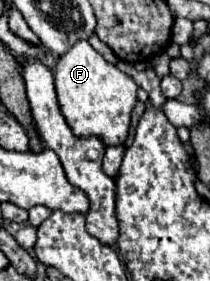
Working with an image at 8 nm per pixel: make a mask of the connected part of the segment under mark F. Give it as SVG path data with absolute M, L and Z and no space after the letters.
M77 41L69 53L61 55L55 69L55 89L61 113L75 137L99 137L105 147L123 145L131 125L131 111L137 103L137 83L133 77L107 63L89 41Z

